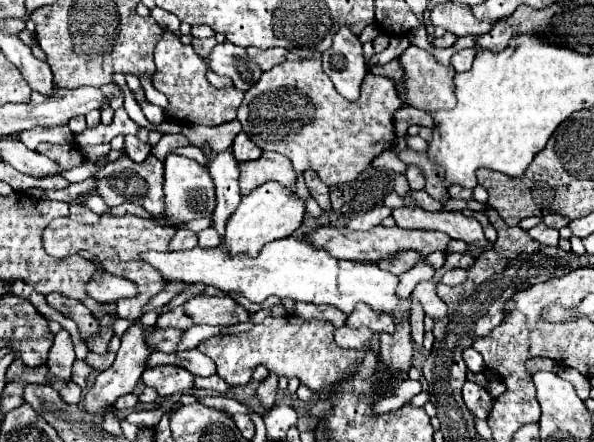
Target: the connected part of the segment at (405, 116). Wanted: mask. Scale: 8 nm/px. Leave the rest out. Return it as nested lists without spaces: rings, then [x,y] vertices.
[[[404,107],[404,109],[400,109],[400,111],[396,113],[396,121],[394,121],[396,133],[398,133],[400,137],[404,137],[410,125],[422,125],[422,127],[430,127],[430,129],[432,129],[434,119],[432,119],[432,115],[426,113],[426,111],[418,111],[418,109],[414,109],[414,107]]]

